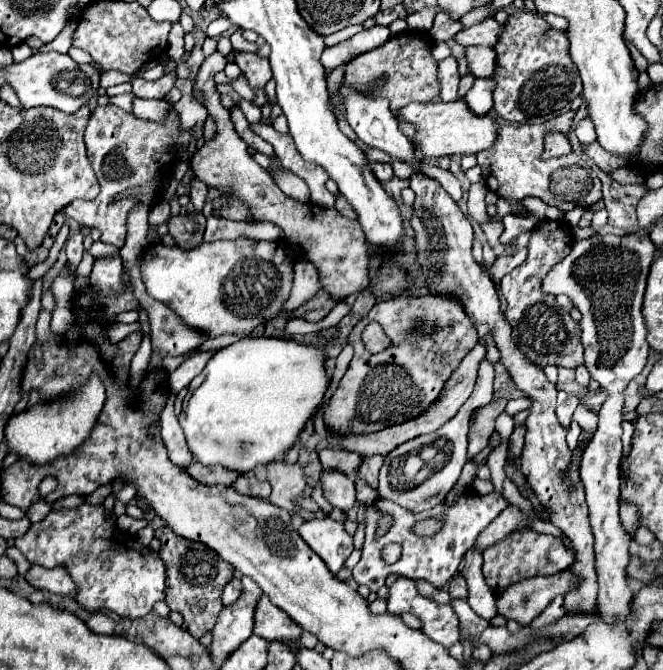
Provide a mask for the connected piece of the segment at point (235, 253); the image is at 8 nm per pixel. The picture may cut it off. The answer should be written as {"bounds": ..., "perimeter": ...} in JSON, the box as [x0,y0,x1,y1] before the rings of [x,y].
{"bounds":[142,236,294,338],"perimeter":[[[240,236],[236,240],[202,242],[192,250],[168,248],[162,243],[149,246],[142,254],[142,280],[146,292],[166,304],[174,314],[190,328],[202,332],[206,338],[218,338],[224,334],[246,336],[254,332],[260,324],[274,320],[290,296],[294,282],[294,262],[288,256],[288,246],[278,242],[262,242]]]}

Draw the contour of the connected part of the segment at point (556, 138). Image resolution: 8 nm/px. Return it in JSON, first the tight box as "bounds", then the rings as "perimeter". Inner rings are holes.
{"bounds":[544,132,570,158],"perimeter":[[[554,132],[546,136],[546,150],[544,150],[544,158],[552,158],[552,156],[562,156],[570,152],[570,142],[566,136]]]}

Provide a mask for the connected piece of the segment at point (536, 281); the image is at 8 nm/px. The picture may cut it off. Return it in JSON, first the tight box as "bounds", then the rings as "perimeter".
{"bounds":[500,220,582,368],"perimeter":[[[542,220],[530,230],[528,242],[528,256],[526,260],[516,266],[510,274],[506,274],[500,282],[500,290],[506,298],[506,318],[512,326],[512,340],[536,366],[564,366],[576,368],[582,360],[582,342],[580,342],[580,326],[566,314],[554,300],[554,296],[544,296],[540,292],[540,282],[546,272],[558,264],[564,256],[568,256],[574,244],[572,226],[566,220]]]}

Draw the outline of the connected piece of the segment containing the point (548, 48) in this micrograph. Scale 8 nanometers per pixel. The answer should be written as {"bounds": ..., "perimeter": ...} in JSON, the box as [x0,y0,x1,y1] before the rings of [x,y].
{"bounds":[494,12,582,122],"perimeter":[[[532,12],[510,14],[504,34],[494,46],[498,54],[498,68],[494,78],[498,82],[494,90],[496,116],[510,122],[526,122],[532,116],[548,116],[560,112],[564,102],[572,102],[582,94],[580,74],[572,58],[568,58],[568,36],[562,30],[554,30],[544,18]]]}

